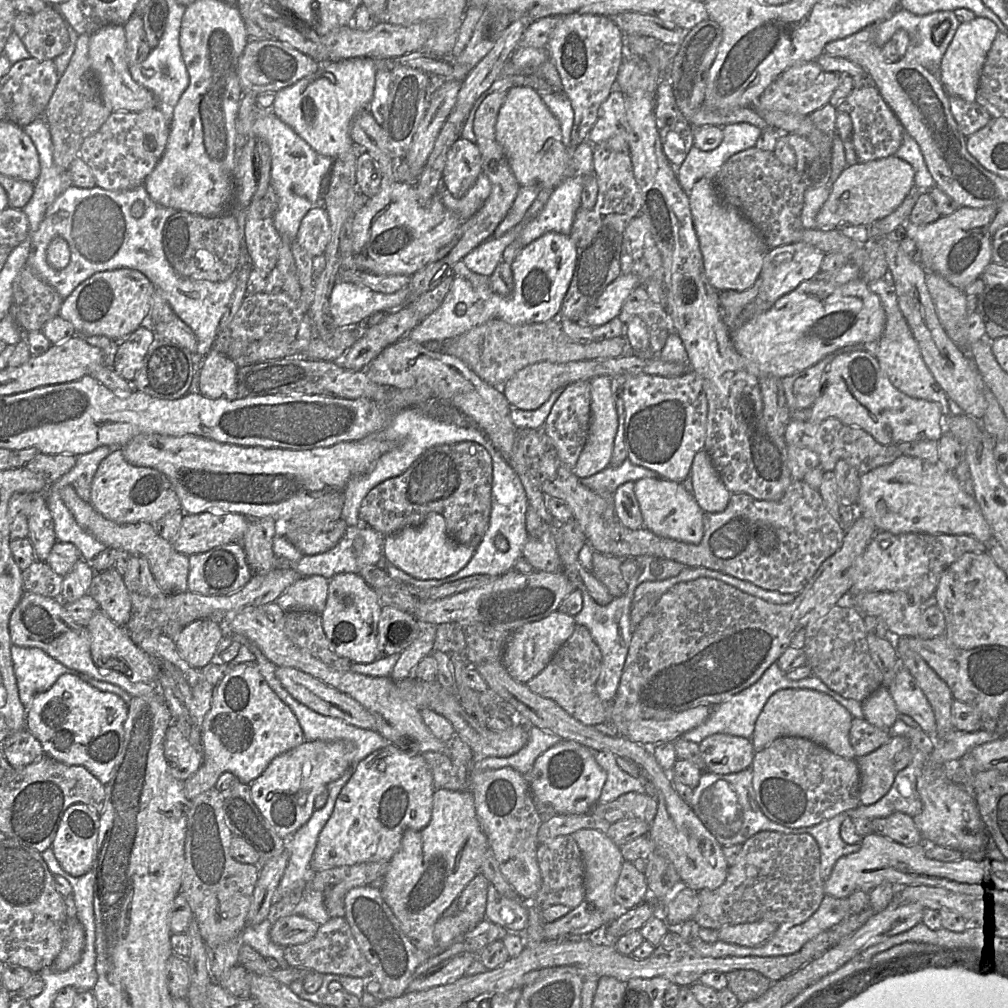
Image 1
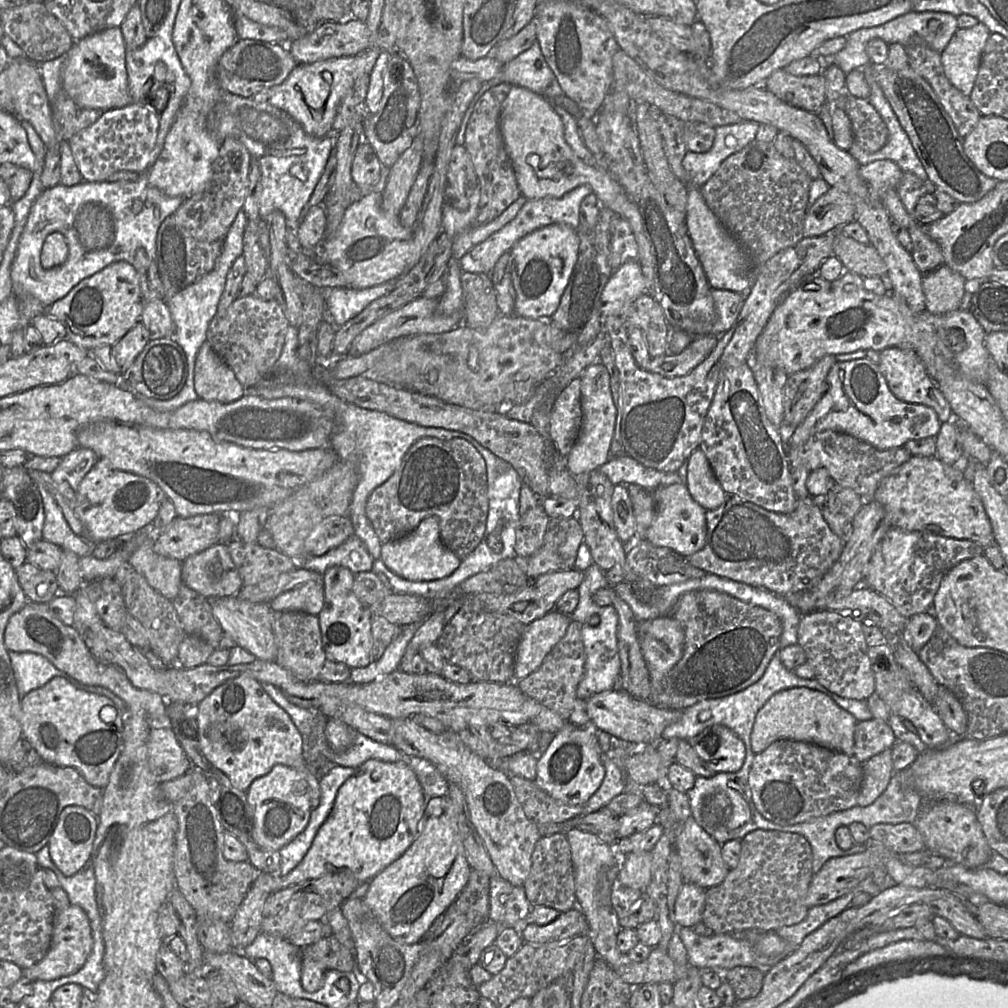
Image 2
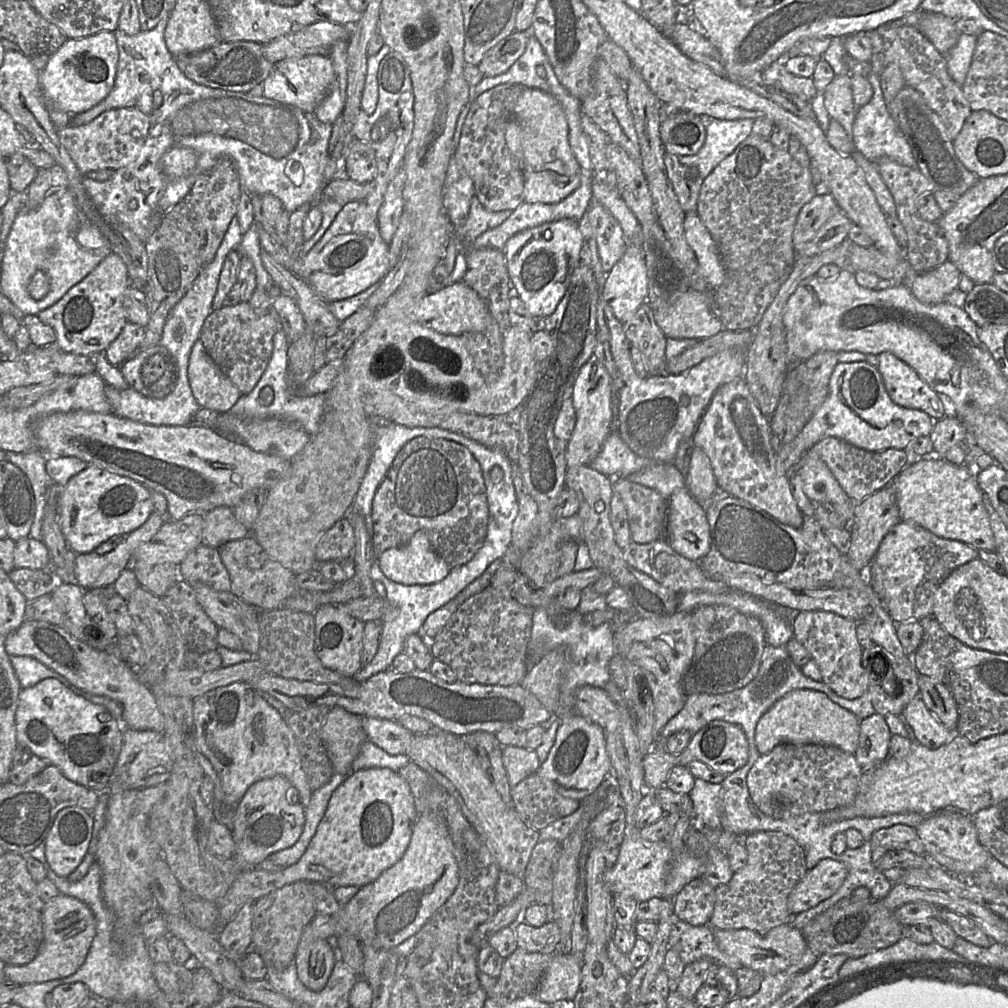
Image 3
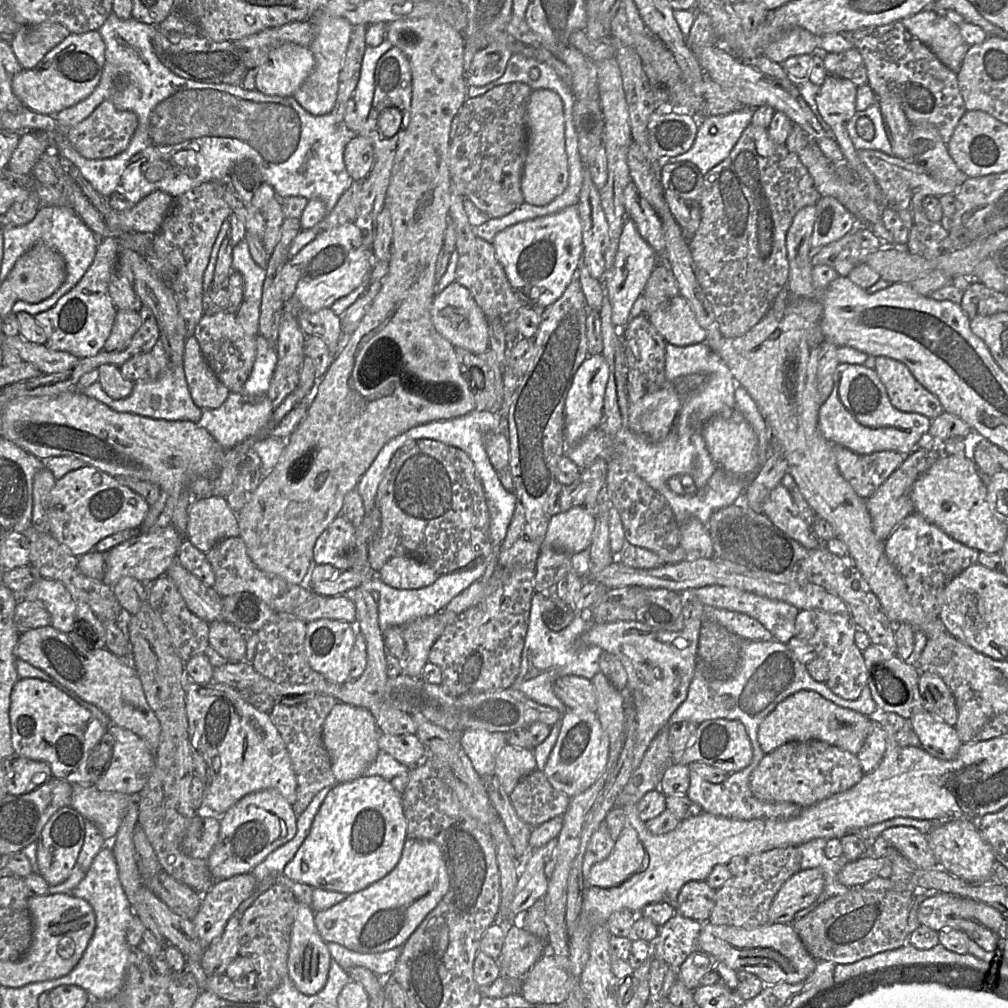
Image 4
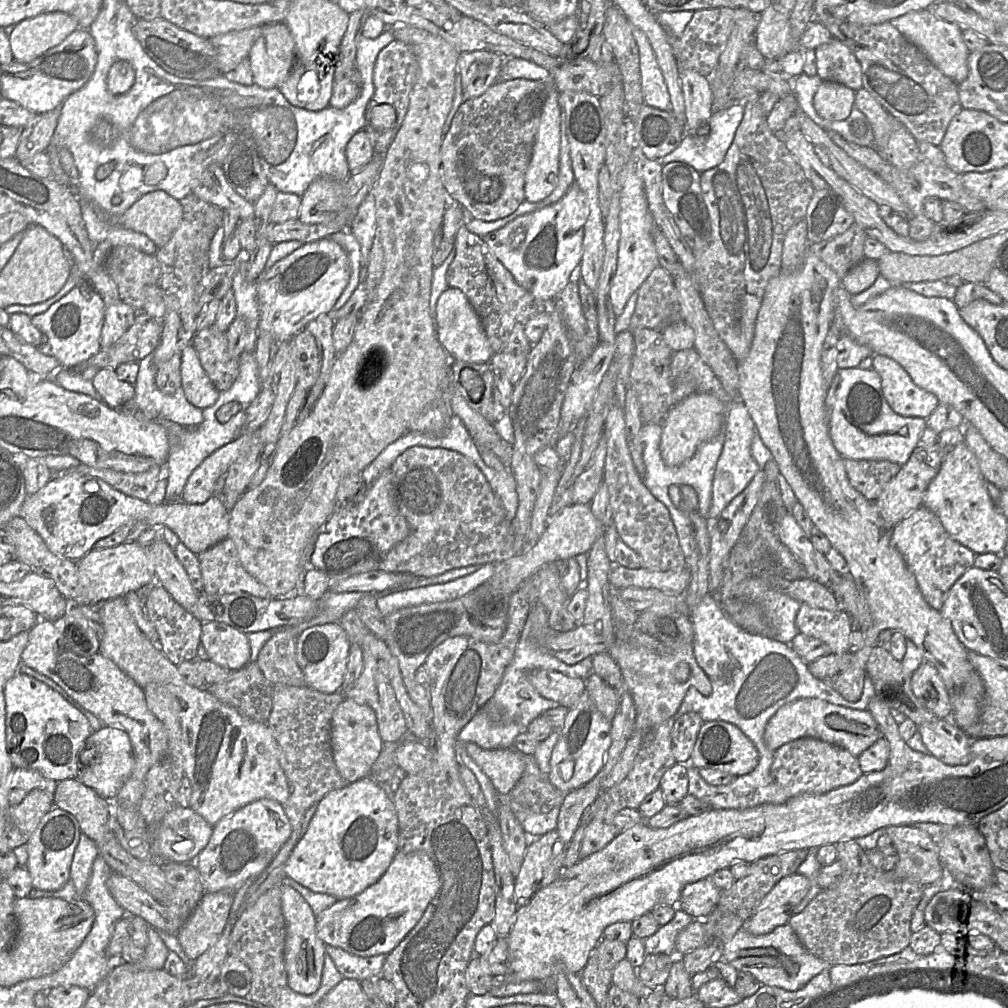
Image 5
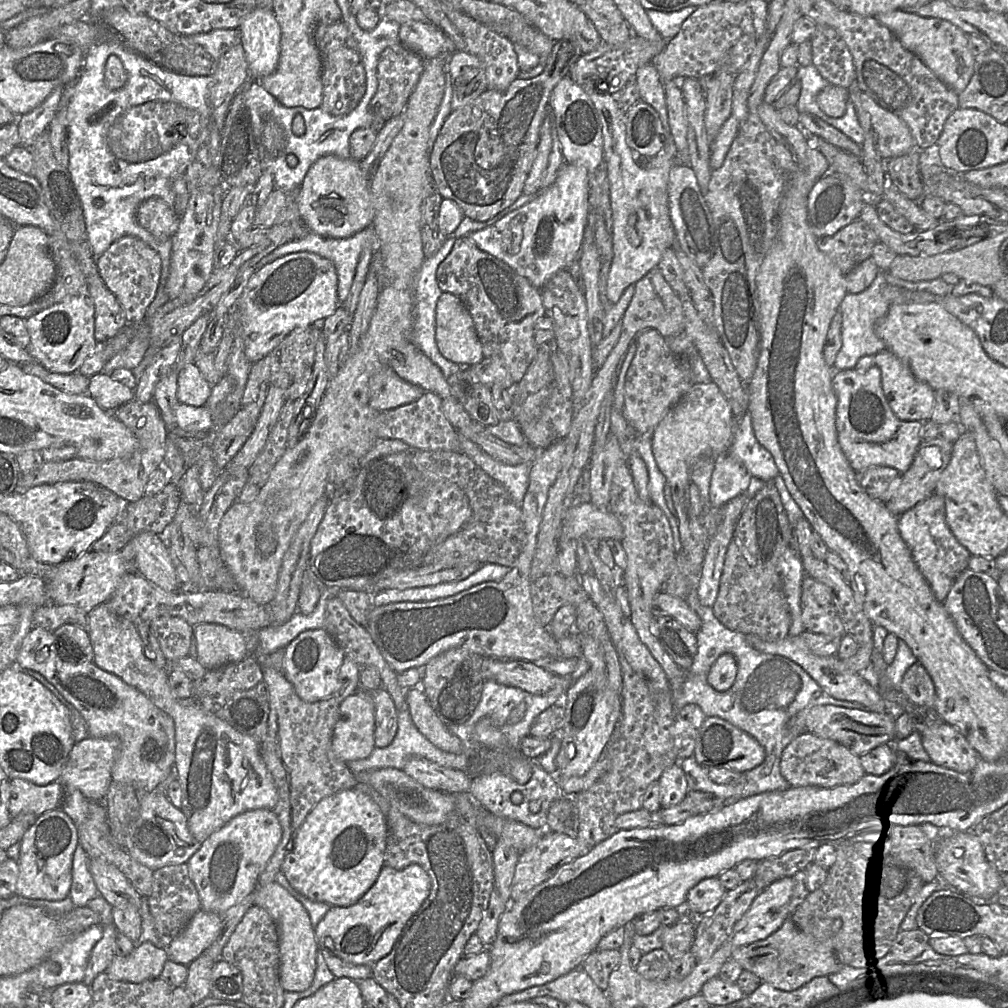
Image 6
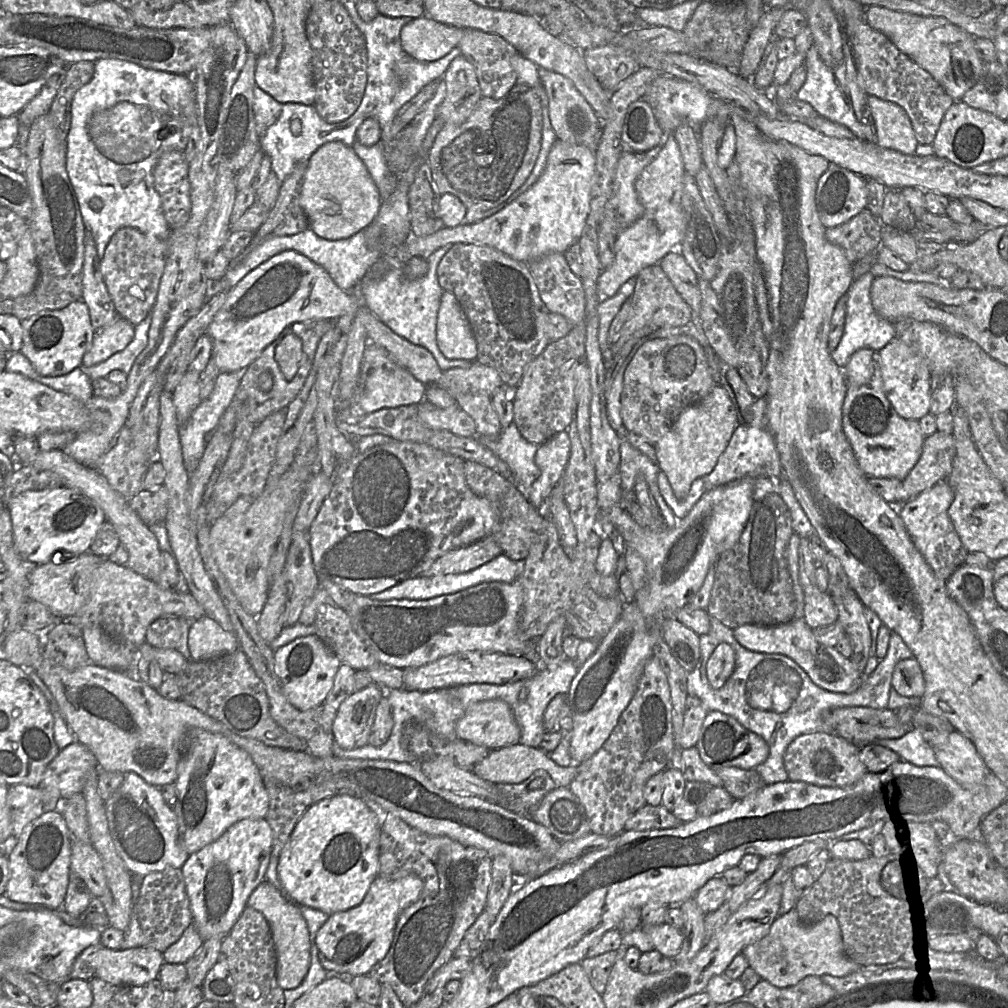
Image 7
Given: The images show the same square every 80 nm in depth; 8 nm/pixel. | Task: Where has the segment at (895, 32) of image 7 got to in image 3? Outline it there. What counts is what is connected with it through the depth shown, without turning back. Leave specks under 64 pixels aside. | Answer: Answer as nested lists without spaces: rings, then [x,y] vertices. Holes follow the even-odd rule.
[[[921,11],[915,27],[944,56],[957,43],[961,34],[954,19],[937,12]]]

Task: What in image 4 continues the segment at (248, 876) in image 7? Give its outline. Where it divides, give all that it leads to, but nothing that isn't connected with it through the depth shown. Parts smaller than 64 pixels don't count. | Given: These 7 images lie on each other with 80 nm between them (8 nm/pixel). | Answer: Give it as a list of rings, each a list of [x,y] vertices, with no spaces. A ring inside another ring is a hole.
[[[276,789],[245,795],[220,817],[217,843],[208,856],[209,870],[215,880],[250,873],[270,853],[289,842],[297,832],[298,816]]]

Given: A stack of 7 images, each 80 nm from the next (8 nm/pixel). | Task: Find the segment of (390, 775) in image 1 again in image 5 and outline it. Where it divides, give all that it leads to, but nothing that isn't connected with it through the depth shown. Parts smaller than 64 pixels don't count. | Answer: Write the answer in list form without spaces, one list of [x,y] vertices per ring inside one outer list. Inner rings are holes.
[[[364,777],[330,791],[318,802],[305,833],[286,861],[284,872],[286,878],[291,878],[314,892],[330,894],[342,900],[361,893],[377,882],[397,852],[398,819],[392,796],[374,779]],[[235,891],[205,892],[177,933],[189,962],[193,962],[222,935],[235,898]]]

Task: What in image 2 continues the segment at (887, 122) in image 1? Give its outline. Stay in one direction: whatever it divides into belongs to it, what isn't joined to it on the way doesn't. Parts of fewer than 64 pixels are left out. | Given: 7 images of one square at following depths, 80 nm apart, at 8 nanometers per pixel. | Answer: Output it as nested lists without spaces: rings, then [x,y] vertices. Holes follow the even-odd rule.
[[[846,94],[843,104],[851,121],[853,139],[868,152],[880,150],[887,142],[888,129],[869,99]]]

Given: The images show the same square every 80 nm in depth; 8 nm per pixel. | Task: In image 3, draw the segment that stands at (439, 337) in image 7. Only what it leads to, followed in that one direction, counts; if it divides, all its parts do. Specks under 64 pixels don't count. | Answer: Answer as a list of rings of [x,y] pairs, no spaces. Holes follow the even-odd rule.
[[[462,281],[452,282],[437,292],[424,295],[409,311],[409,318],[446,335],[482,332],[488,325],[488,311],[485,300]]]

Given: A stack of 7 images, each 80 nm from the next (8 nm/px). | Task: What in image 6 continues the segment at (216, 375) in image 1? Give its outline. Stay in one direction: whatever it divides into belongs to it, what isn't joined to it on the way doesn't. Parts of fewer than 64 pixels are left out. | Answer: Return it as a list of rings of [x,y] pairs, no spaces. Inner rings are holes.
[[[196,362],[188,363],[179,371],[177,400],[191,406],[204,406],[211,396],[212,387]]]

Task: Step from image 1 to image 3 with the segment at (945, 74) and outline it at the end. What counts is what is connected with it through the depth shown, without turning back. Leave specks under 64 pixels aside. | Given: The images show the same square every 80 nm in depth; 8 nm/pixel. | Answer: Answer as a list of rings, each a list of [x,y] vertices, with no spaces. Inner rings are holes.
[[[961,33],[957,43],[946,55],[947,71],[960,86],[965,82],[978,36]]]

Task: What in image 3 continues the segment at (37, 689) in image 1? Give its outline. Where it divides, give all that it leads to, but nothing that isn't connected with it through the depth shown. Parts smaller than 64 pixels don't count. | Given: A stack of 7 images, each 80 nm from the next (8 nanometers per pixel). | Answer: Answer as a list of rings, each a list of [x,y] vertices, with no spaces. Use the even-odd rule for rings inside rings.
[[[10,656],[10,660],[21,688],[29,688],[42,680],[55,678],[73,691],[73,685],[66,678],[32,657]]]

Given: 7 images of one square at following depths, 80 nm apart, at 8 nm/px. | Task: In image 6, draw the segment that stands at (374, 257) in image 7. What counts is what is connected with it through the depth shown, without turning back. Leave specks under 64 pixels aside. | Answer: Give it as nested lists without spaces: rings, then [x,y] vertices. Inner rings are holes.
[[[373,224],[348,238],[322,237],[310,231],[304,237],[289,241],[277,247],[272,252],[264,256],[255,265],[255,270],[257,271],[263,266],[290,253],[311,252],[311,253],[317,254],[323,258],[330,260],[336,268],[337,279],[338,279],[337,296],[338,296],[338,301],[341,304],[346,300],[350,292],[353,280],[356,275],[356,270],[357,270],[357,265],[359,262],[360,254],[366,246],[370,246],[373,248],[374,255],[380,254],[379,253],[379,240],[378,240],[378,236],[377,236],[377,233],[375,231]]]

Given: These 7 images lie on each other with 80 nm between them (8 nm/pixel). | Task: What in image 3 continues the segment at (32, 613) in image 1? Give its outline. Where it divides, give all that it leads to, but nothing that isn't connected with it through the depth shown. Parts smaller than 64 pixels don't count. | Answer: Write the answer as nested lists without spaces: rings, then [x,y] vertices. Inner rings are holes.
[[[25,620],[5,640],[9,656],[32,657],[66,678],[75,687],[94,695],[105,696],[122,706],[122,723],[132,730],[163,732],[164,717],[149,686],[134,673],[123,659],[104,650],[91,648],[71,636],[61,626],[47,622]]]

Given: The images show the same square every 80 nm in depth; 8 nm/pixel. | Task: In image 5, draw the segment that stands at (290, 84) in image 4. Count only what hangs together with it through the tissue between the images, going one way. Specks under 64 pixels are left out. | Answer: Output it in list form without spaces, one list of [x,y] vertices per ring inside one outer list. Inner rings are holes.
[[[283,23],[260,26],[263,31],[248,55],[254,84],[278,88],[289,76],[295,61],[295,42]]]

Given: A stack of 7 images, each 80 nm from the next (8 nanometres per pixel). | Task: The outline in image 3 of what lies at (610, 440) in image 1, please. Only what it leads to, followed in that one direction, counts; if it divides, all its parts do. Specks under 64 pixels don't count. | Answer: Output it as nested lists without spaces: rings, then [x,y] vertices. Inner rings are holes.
[[[596,358],[582,365],[573,384],[573,406],[576,424],[566,448],[568,467],[590,465],[600,453],[603,443],[612,431],[611,377]]]

